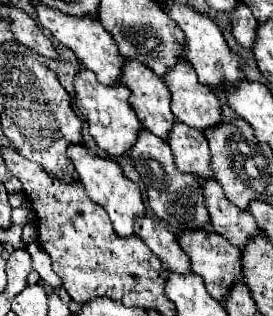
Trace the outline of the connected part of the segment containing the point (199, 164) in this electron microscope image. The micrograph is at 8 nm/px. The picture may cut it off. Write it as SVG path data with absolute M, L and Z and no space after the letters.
M176 123L168 145L174 153L174 163L180 171L192 173L200 179L214 179L210 169L210 149L202 131L194 131L184 123Z

